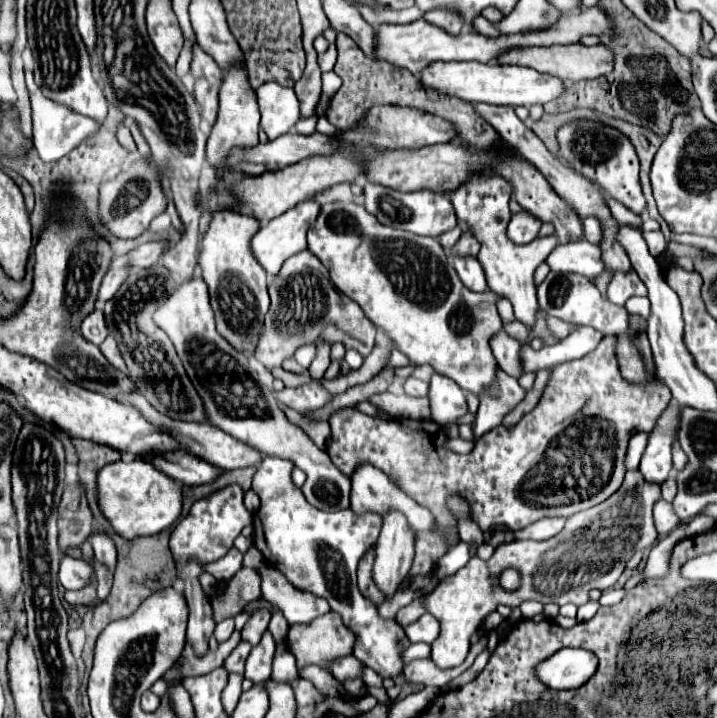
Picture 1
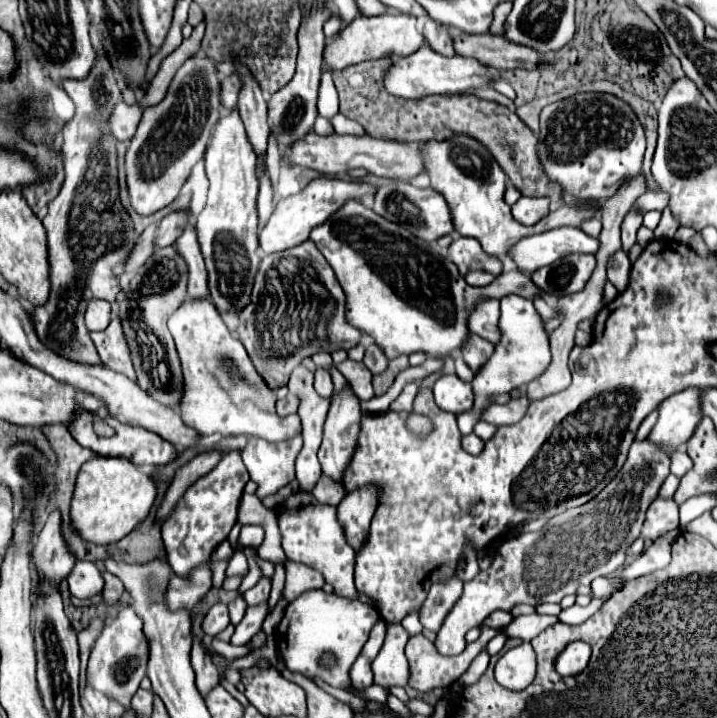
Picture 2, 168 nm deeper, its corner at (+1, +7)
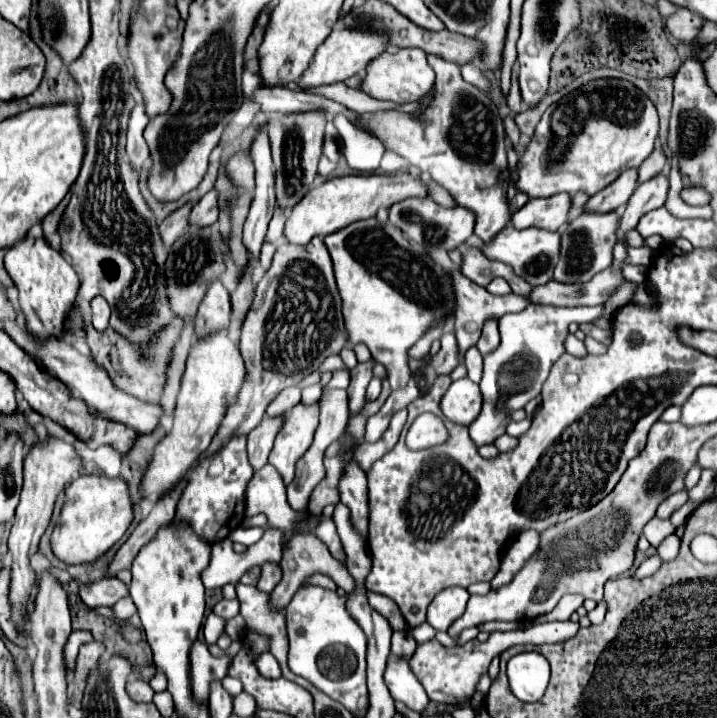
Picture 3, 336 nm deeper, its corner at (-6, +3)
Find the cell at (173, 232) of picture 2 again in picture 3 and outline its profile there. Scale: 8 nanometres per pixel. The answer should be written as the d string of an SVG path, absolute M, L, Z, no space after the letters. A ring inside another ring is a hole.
M210 190L194 206L194 210L190 214L190 222L192 222L192 226L210 226L210 224L214 224L218 220L218 214L220 214L218 192L216 190Z

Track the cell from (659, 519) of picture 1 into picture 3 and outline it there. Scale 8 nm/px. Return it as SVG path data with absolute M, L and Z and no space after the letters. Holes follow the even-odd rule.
M652 518L652 520L646 524L646 528L644 528L644 536L648 538L648 542L650 542L652 546L658 546L666 536L674 534L674 530L676 530L676 528L672 526L670 520Z

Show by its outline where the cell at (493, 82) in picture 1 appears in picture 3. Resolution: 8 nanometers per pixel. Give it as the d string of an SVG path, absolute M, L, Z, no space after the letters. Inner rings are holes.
M400 48L396 52L382 52L378 60L370 60L366 74L362 76L360 90L376 100L388 100L394 104L416 102L428 94L434 84L434 70L428 66L426 56L420 48Z

